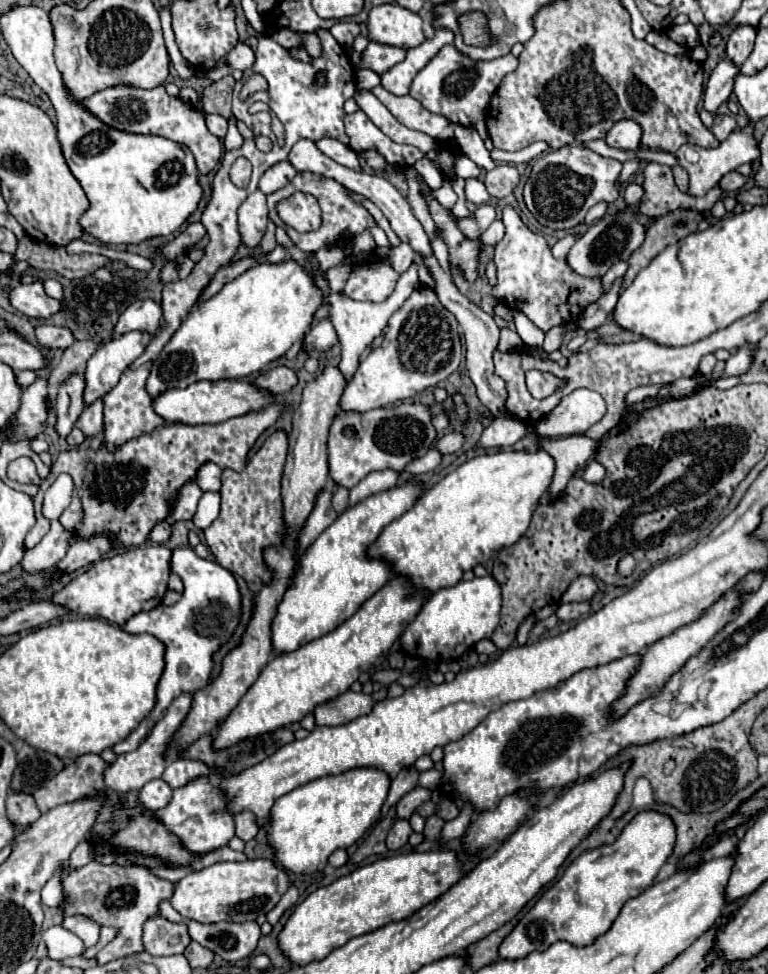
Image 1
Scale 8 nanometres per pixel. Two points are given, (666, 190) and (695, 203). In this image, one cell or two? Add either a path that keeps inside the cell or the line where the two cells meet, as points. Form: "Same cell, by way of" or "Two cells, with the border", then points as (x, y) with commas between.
Same cell, by way of (677, 199)

